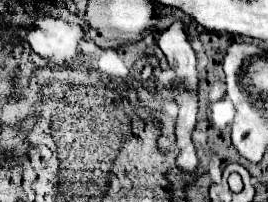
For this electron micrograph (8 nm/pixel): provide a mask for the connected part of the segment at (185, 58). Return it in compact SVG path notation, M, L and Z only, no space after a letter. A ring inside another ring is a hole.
M176 21L172 23L164 33L160 33L158 37L158 47L162 49L162 53L166 55L168 59L168 65L174 69L176 73L176 79L172 81L172 87L170 91L174 93L174 101L178 105L178 117L176 117L176 127L174 127L174 133L176 133L176 147L178 147L178 155L176 155L176 165L184 171L184 173L190 173L194 175L196 169L198 169L198 157L196 157L196 147L192 143L192 133L196 129L196 123L198 123L198 71L196 71L196 55L190 47L190 39L188 39L188 33L184 31L184 25L182 21Z

